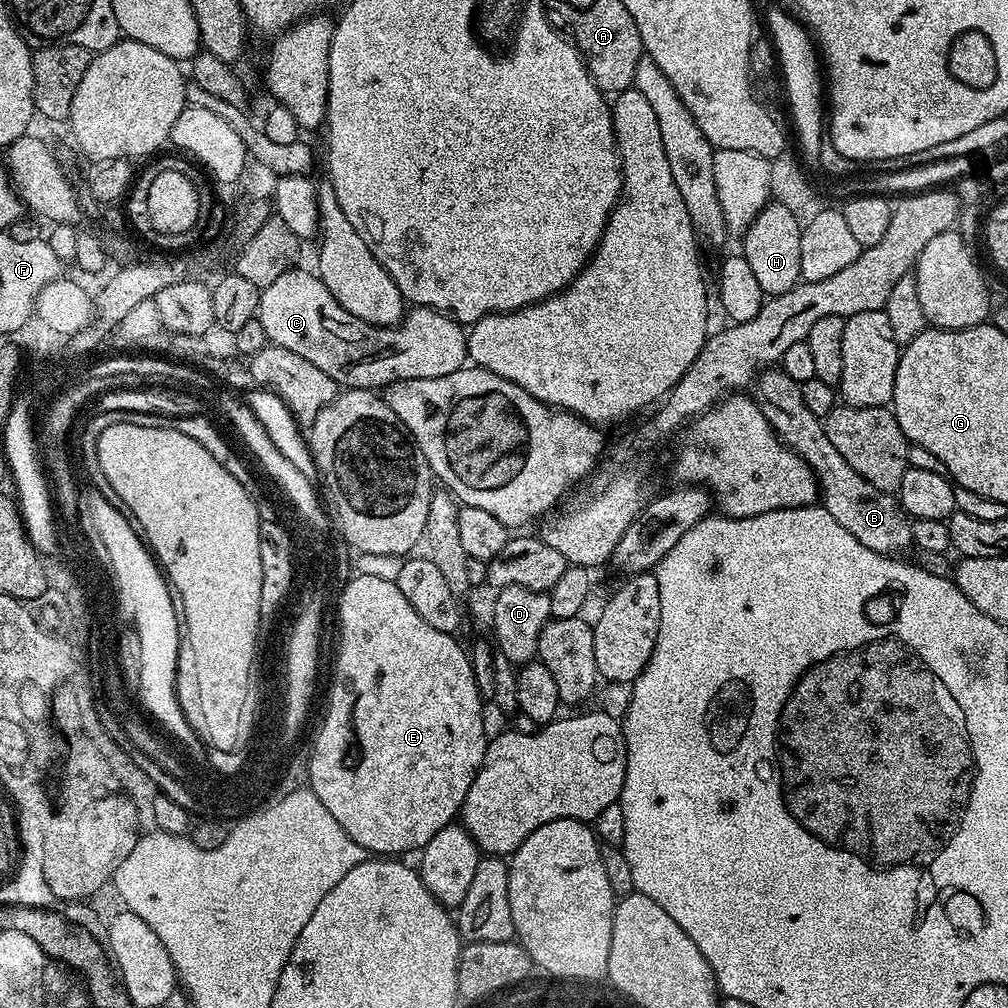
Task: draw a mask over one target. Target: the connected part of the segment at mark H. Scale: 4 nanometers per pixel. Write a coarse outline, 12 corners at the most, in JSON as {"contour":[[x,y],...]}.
{"contour":[[768,203],[741,253],[767,297],[801,281],[801,224]]}

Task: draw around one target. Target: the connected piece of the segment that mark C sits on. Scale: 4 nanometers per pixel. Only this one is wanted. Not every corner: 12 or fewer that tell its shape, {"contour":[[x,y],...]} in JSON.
{"contour":[[315,271],[261,291],[271,343],[341,389],[465,367],[448,313],[354,318]]}

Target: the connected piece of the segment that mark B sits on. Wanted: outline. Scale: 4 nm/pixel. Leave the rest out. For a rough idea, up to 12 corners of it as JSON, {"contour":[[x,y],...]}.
{"contour":[[779,366],[757,375],[776,437],[816,475],[822,507],[862,546],[911,549],[912,520],[826,438]]}

